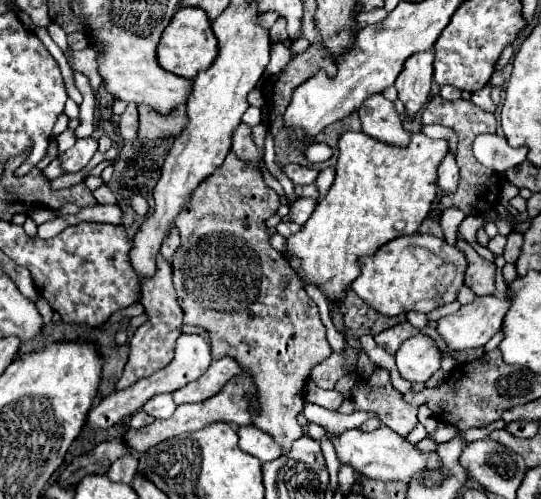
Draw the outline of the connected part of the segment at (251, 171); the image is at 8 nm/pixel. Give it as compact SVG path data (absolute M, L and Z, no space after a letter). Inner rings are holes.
M230 152L224 164L194 190L190 204L176 218L176 228L182 242L174 254L172 266L174 288L184 310L184 322L202 326L210 332L212 358L232 356L242 368L252 372L262 406L256 426L270 434L282 448L282 456L286 456L292 448L292 442L304 436L296 416L304 408L304 388L310 366L326 360L332 354L332 348L326 340L326 328L320 320L318 306L302 288L298 274L290 268L284 254L270 246L266 220L276 214L278 206L280 196L264 184L260 170L244 164L234 152Z

